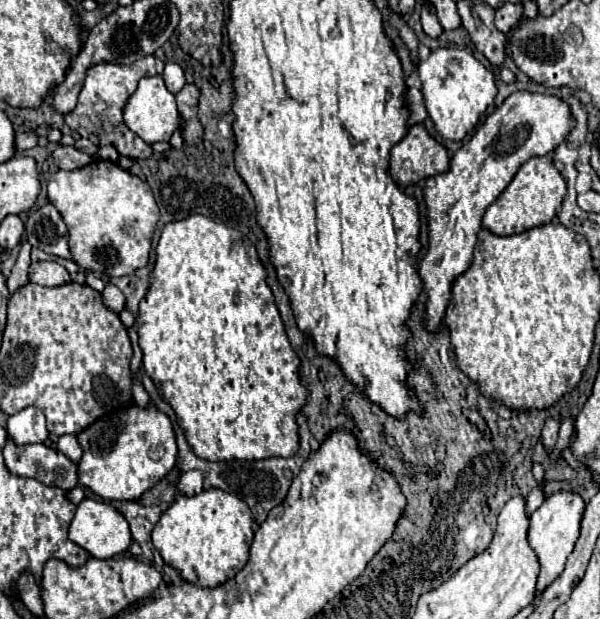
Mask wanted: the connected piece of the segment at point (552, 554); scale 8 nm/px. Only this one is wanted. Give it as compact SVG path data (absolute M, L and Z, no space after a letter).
M556 493L550 499L546 499L530 517L530 527L528 527L528 543L532 551L538 555L540 563L540 573L538 573L538 583L536 583L536 595L540 595L564 569L564 563L568 555L574 549L576 539L580 537L580 521L584 513L584 501L580 495L574 493Z

